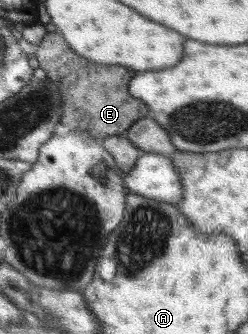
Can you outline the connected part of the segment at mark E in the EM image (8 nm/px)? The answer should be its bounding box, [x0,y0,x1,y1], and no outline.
[34,32,149,141]

